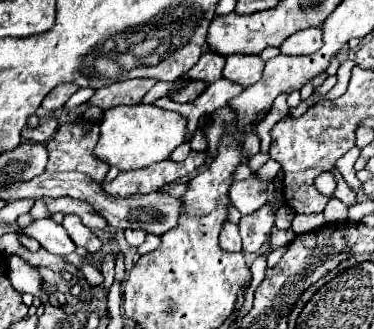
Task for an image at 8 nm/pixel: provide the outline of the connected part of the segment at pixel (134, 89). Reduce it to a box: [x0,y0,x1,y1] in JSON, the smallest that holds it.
[88,79,156,109]

